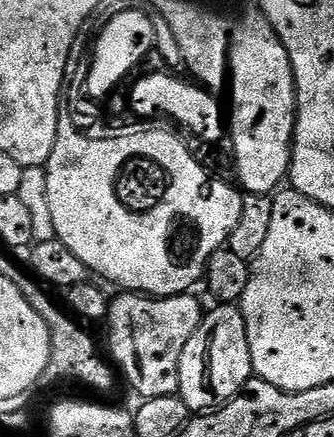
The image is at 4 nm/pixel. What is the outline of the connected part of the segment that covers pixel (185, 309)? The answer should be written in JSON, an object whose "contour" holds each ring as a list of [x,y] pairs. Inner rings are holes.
{"contour":[[[123,291],[119,298],[112,300],[107,307],[105,326],[107,325],[107,341],[111,344],[110,356],[115,356],[114,364],[127,376],[127,381],[140,393],[140,398],[160,397],[161,395],[176,395],[179,392],[181,371],[181,351],[185,351],[185,343],[193,339],[193,331],[201,327],[205,316],[205,308],[194,297],[194,292],[178,293],[172,297],[149,297],[134,291]]]}

